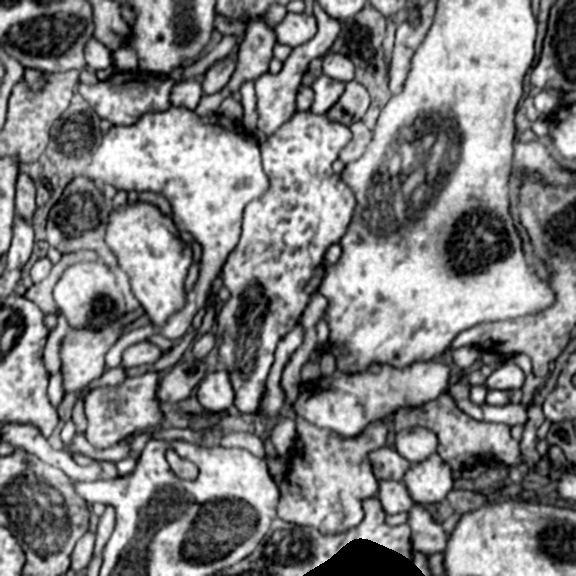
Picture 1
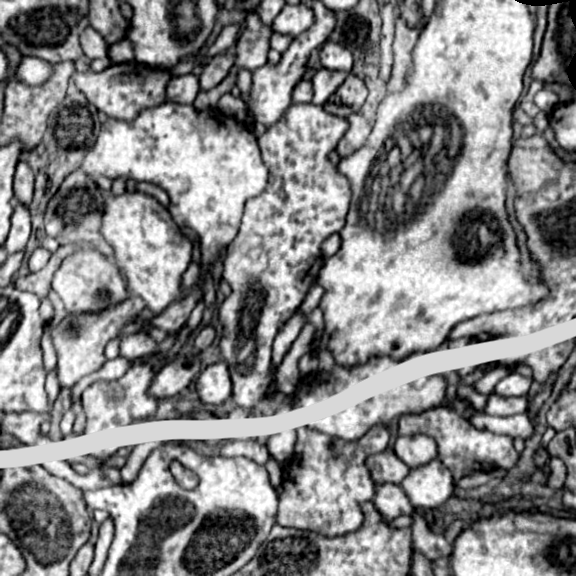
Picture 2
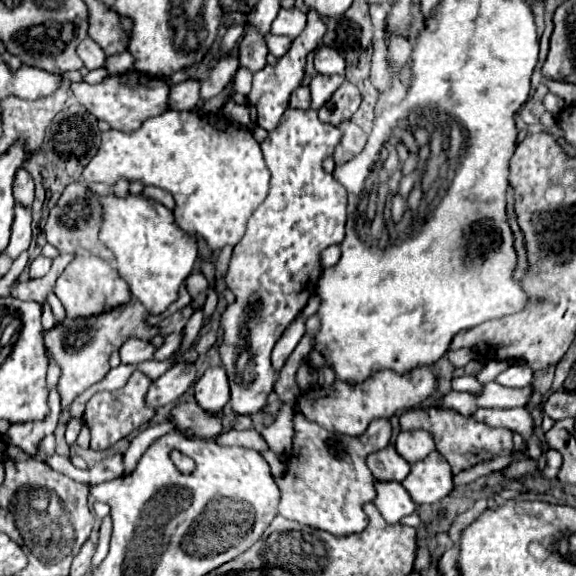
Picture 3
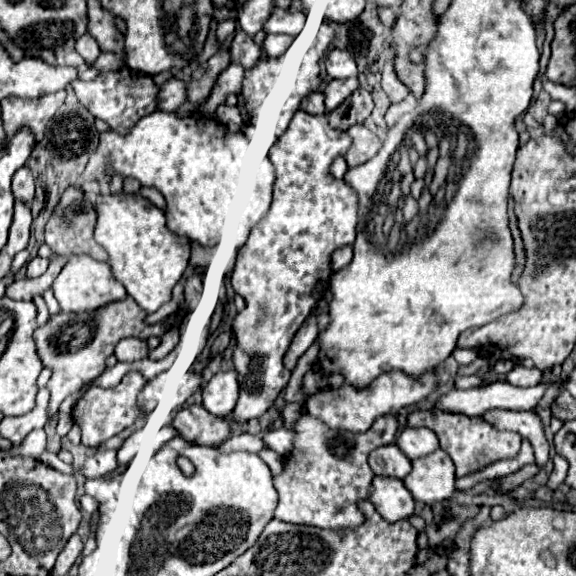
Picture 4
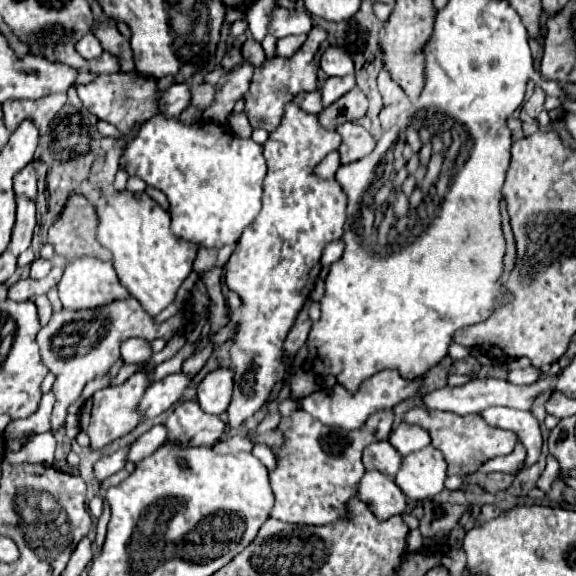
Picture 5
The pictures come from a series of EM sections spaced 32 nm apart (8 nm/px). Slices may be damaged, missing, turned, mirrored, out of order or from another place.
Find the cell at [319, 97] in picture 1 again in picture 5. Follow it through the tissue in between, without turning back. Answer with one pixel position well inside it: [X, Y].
[334, 88]

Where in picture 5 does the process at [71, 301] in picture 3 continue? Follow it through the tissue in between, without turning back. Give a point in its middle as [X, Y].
[88, 284]

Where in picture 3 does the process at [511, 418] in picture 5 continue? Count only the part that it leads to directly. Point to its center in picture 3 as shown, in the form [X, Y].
[517, 420]

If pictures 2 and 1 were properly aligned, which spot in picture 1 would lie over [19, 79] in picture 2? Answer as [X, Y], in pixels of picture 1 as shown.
[21, 89]

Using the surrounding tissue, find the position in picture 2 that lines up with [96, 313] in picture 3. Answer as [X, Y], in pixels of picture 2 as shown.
[94, 306]

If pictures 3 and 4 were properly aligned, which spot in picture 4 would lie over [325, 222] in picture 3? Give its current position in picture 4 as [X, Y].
[336, 225]

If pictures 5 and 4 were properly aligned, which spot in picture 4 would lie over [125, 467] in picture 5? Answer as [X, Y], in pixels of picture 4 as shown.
[119, 465]

